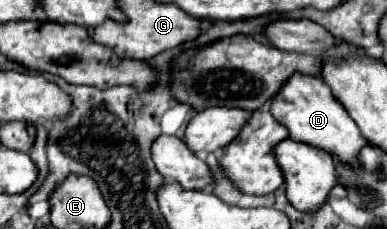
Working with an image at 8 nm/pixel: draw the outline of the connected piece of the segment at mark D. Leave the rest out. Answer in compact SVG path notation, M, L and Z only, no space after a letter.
M290 75L290 79L282 83L282 91L270 99L270 113L288 129L292 139L312 143L332 155L338 155L338 159L346 163L356 163L358 149L368 143L344 107L332 97L330 87L320 77L314 79L314 75Z

